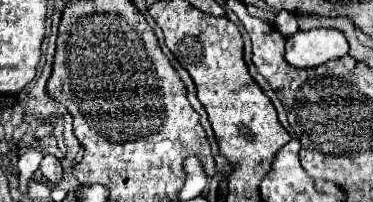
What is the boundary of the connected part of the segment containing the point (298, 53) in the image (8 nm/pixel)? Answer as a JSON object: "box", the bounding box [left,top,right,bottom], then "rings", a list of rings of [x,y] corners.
{"box":[285,28,349,68],"rings":[[[315,28],[287,38],[285,56],[295,68],[315,68],[333,58],[343,58],[347,52],[349,44],[343,32],[333,28]]]}

